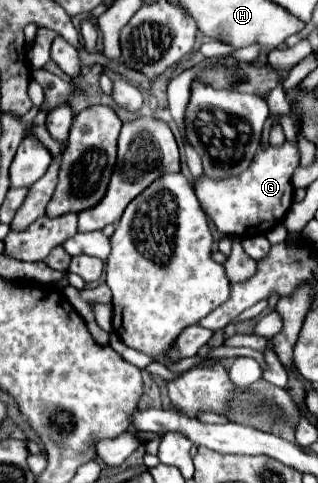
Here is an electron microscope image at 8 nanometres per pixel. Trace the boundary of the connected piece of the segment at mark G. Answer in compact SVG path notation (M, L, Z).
M285 141L285 145L279 149L259 149L251 167L243 171L239 177L231 177L227 181L211 181L203 175L199 181L195 181L195 193L203 211L221 233L237 237L265 235L271 227L283 221L287 209L293 205L291 175L297 169L297 165L299 149Z

